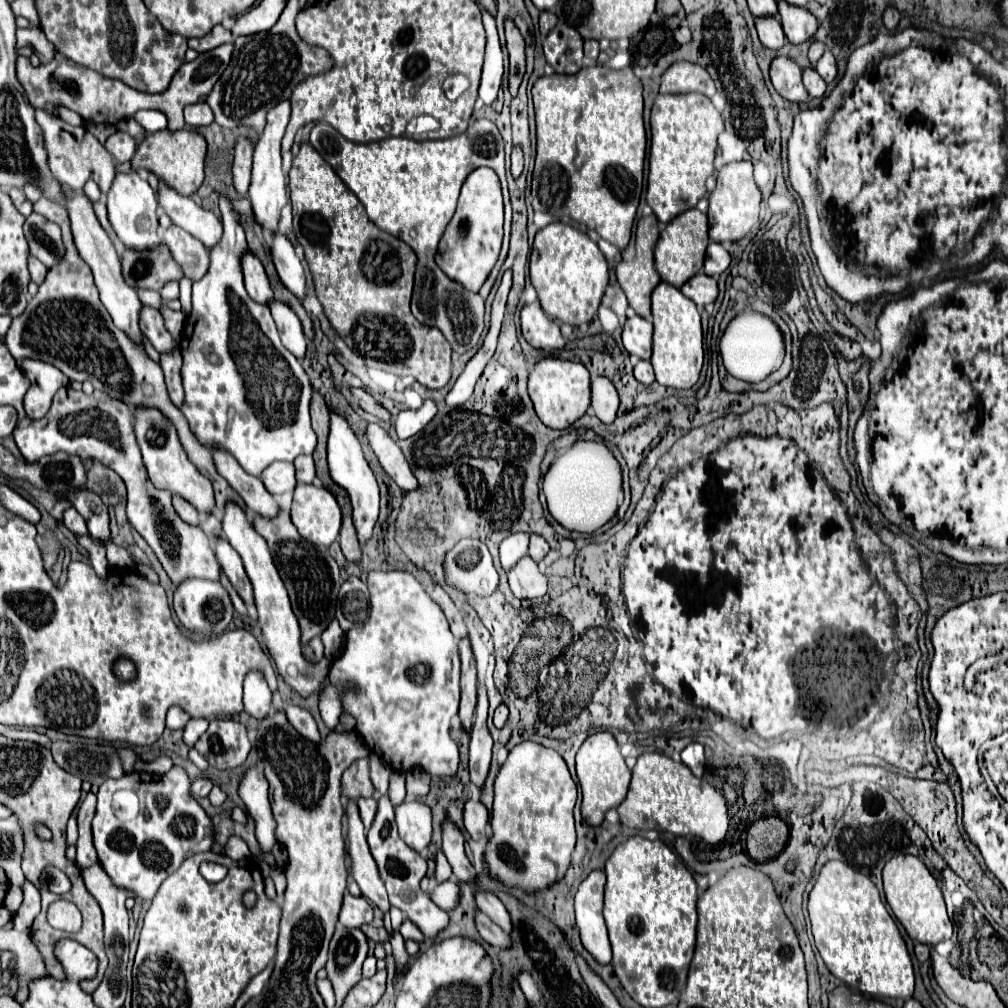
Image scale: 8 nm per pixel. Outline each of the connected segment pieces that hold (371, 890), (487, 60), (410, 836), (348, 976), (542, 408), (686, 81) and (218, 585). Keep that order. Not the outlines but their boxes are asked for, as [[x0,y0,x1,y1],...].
[[344,800,390,912],[480,10,502,104],[394,800,432,852],[326,926,368,1006],[528,358,590,430],[660,62,716,98],[172,580,234,634]]

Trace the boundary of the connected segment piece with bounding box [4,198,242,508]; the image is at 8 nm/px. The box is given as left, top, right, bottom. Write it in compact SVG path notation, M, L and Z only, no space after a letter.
M41 198L34 203L34 212L46 216L48 220L56 220L56 224L62 228L62 234L64 234L62 242L66 252L60 258L60 264L48 270L44 282L38 286L38 294L28 300L24 314L12 320L12 326L8 334L4 336L4 342L10 354L16 360L34 358L34 360L44 360L48 364L54 364L70 380L76 380L76 382L90 380L96 390L102 390L110 398L122 400L134 408L160 410L176 426L180 444L188 460L192 460L192 464L202 472L202 476L206 476L212 482L214 494L216 494L216 508L224 508L224 500L228 500L228 496L232 496L232 500L242 500L230 488L230 484L218 474L212 460L212 452L196 444L196 438L192 436L182 412L168 400L162 368L154 360L150 360L140 346L132 344L132 340L128 340L124 332L120 332L112 324L112 318L108 316L106 308L100 304L96 284L92 280L92 272L88 264L80 260L80 254L74 246L65 207Z

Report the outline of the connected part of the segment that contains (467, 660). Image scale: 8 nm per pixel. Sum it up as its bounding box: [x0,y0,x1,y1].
[460,640,476,732]

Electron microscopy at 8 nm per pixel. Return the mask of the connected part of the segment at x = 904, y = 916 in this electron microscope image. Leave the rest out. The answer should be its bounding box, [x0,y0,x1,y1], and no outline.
[884,854,952,944]

